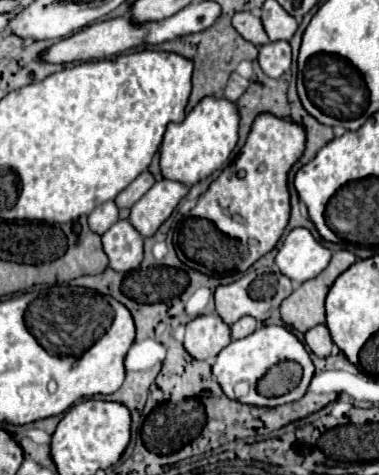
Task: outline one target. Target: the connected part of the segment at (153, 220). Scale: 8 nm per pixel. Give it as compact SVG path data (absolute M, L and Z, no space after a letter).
M156 181L146 193L146 197L134 203L130 211L130 223L136 227L140 235L152 237L158 231L158 227L170 217L170 213L176 209L176 205L188 193L188 189L188 185L182 185L178 181Z

